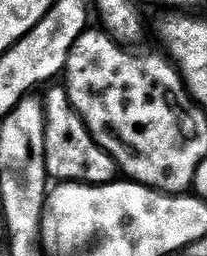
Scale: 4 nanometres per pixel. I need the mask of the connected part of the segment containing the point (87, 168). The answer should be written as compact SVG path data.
M57 87L43 97L45 107L45 166L50 178L57 183L88 183L99 185L114 180L112 168L101 169L97 166L98 150L92 138L85 131L78 116L69 106L69 94L64 88Z

